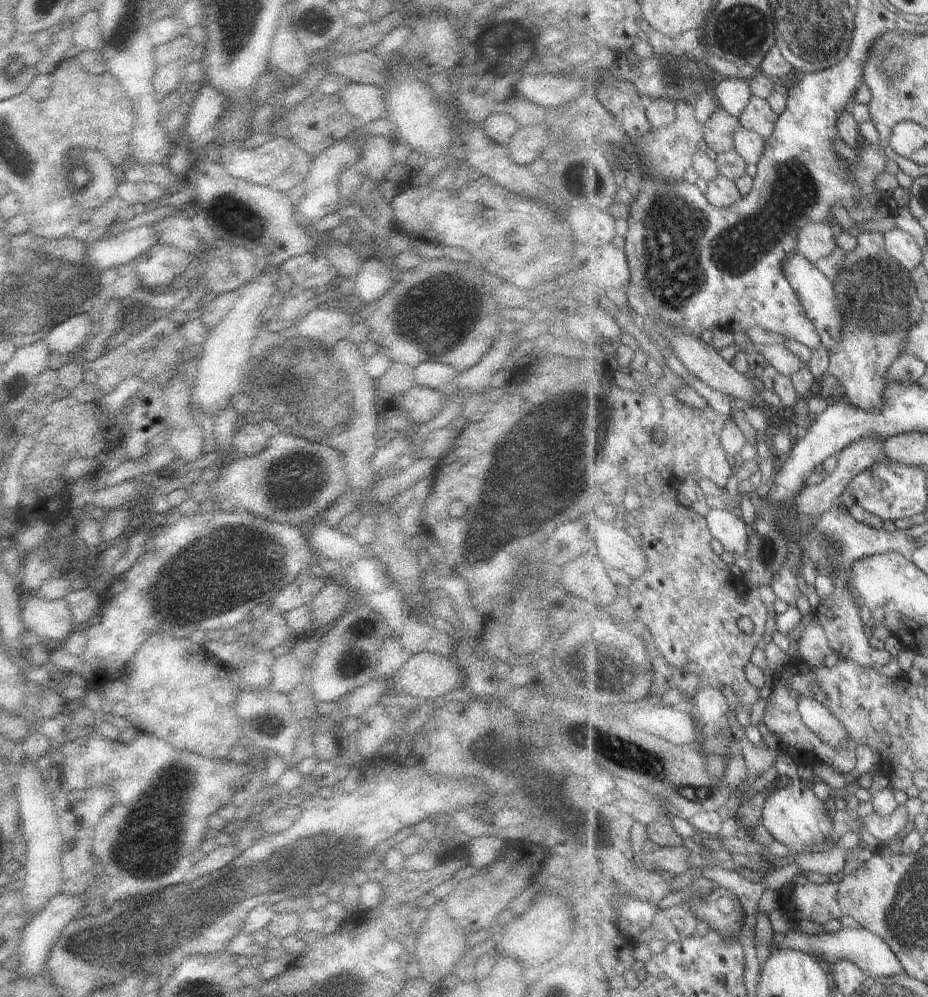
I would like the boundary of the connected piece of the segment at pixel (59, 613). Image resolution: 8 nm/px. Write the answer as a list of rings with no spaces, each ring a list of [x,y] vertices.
[[[37,594],[23,598],[22,620],[30,638],[35,643],[58,640],[64,644],[77,627],[68,601],[42,600]]]

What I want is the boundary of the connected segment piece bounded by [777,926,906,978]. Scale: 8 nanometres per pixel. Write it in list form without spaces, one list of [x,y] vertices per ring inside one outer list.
[[[862,926],[844,927],[841,931],[835,933],[807,934],[798,930],[791,929],[784,934],[782,943],[777,949],[794,949],[797,951],[807,952],[808,954],[820,956],[822,960],[836,964],[841,960],[849,960],[860,965],[868,977],[882,978],[883,976],[896,976],[905,974],[903,962],[900,957],[893,951],[889,942],[886,942],[879,934],[868,930]]]

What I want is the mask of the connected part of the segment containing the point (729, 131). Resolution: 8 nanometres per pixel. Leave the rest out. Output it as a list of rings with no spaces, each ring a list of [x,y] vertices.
[[[724,107],[705,124],[705,146],[715,155],[735,149],[735,132],[742,126],[741,118]]]

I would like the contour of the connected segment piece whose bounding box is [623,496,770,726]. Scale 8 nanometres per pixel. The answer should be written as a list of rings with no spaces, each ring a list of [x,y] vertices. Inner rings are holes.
[[[658,496],[658,498],[656,498],[656,504],[646,504],[646,506],[644,506],[644,514],[642,514],[640,520],[642,520],[642,526],[640,526],[640,528],[642,528],[642,532],[646,534],[645,548],[649,556],[650,570],[648,570],[640,580],[633,582],[632,586],[624,592],[623,611],[630,614],[635,620],[640,621],[650,630],[653,634],[656,652],[659,655],[663,655],[673,669],[677,668],[682,671],[683,674],[691,672],[697,676],[700,687],[694,692],[695,694],[698,694],[701,690],[708,687],[720,689],[731,686],[736,692],[738,701],[740,702],[740,706],[737,710],[737,718],[743,726],[750,724],[750,708],[758,702],[760,689],[751,683],[747,675],[747,668],[752,664],[752,654],[756,652],[756,648],[764,646],[768,639],[768,628],[766,628],[766,624],[768,624],[768,617],[770,616],[768,612],[770,612],[770,610],[768,610],[766,602],[760,598],[760,594],[756,591],[753,592],[752,588],[750,588],[742,578],[738,578],[734,575],[734,572],[730,570],[730,566],[724,562],[724,558],[722,558],[720,554],[716,554],[716,550],[712,548],[712,542],[714,542],[715,536],[711,531],[708,519],[692,509],[688,504],[677,503],[676,501],[664,498],[664,496]],[[744,616],[749,616],[755,624],[755,630],[751,635],[746,634],[746,632],[740,628],[740,618],[744,618]]]

